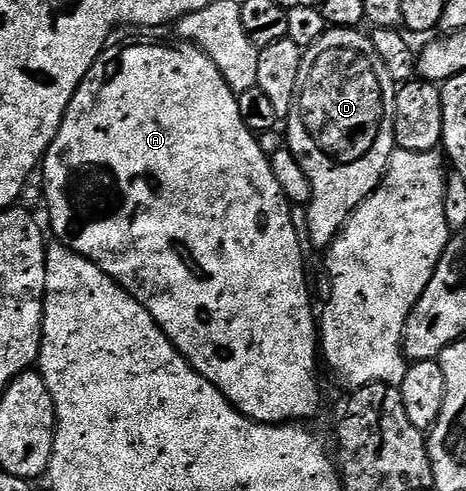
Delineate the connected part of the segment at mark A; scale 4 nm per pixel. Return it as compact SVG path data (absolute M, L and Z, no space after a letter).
M185 41L174 43L130 43L127 47L107 46L101 57L94 62L92 69L84 77L80 89L76 89L76 93L64 113L64 121L60 125L52 145L46 151L46 158L40 164L40 176L42 175L43 181L46 182L46 203L50 206L50 227L54 230L53 238L57 242L64 244L64 246L71 247L73 251L80 253L88 261L95 263L100 270L108 273L108 277L112 277L115 283L119 283L136 301L140 301L140 305L144 305L144 309L148 309L148 313L160 325L160 329L173 341L175 349L202 376L208 381L212 381L212 385L216 385L216 389L220 389L220 393L224 393L227 401L242 415L247 415L249 419L255 419L258 423L272 423L275 425L291 421L308 421L306 419L316 414L318 406L322 403L322 387L318 384L320 323L316 318L316 307L314 311L313 305L310 304L310 301L312 302L312 283L310 279L309 281L306 280L306 259L302 256L302 243L298 240L301 239L300 232L294 228L294 222L290 216L292 204L286 198L285 193L282 192L282 186L274 172L271 156L265 155L261 151L261 147L258 144L258 135L250 131L248 125L244 125L244 117L240 117L240 105L238 104L237 94L228 86L226 79L220 73L220 69L194 44Z

